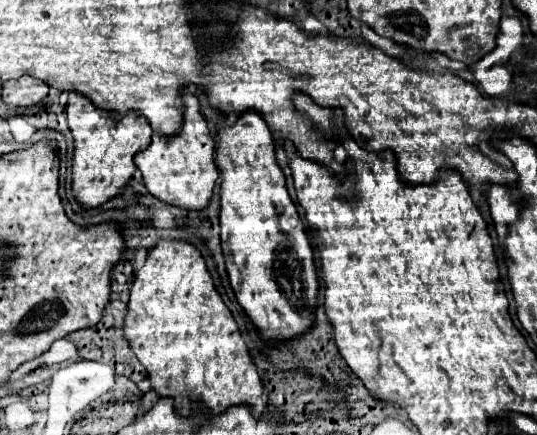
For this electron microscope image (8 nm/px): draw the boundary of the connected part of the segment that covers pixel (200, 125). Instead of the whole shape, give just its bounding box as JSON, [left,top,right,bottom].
[135,90,219,210]

